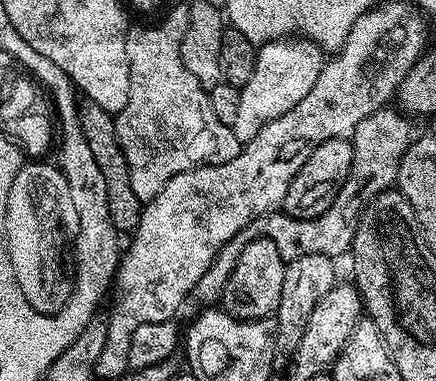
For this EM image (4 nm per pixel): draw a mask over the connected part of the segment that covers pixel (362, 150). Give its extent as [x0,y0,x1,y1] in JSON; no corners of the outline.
[183,106,415,318]

